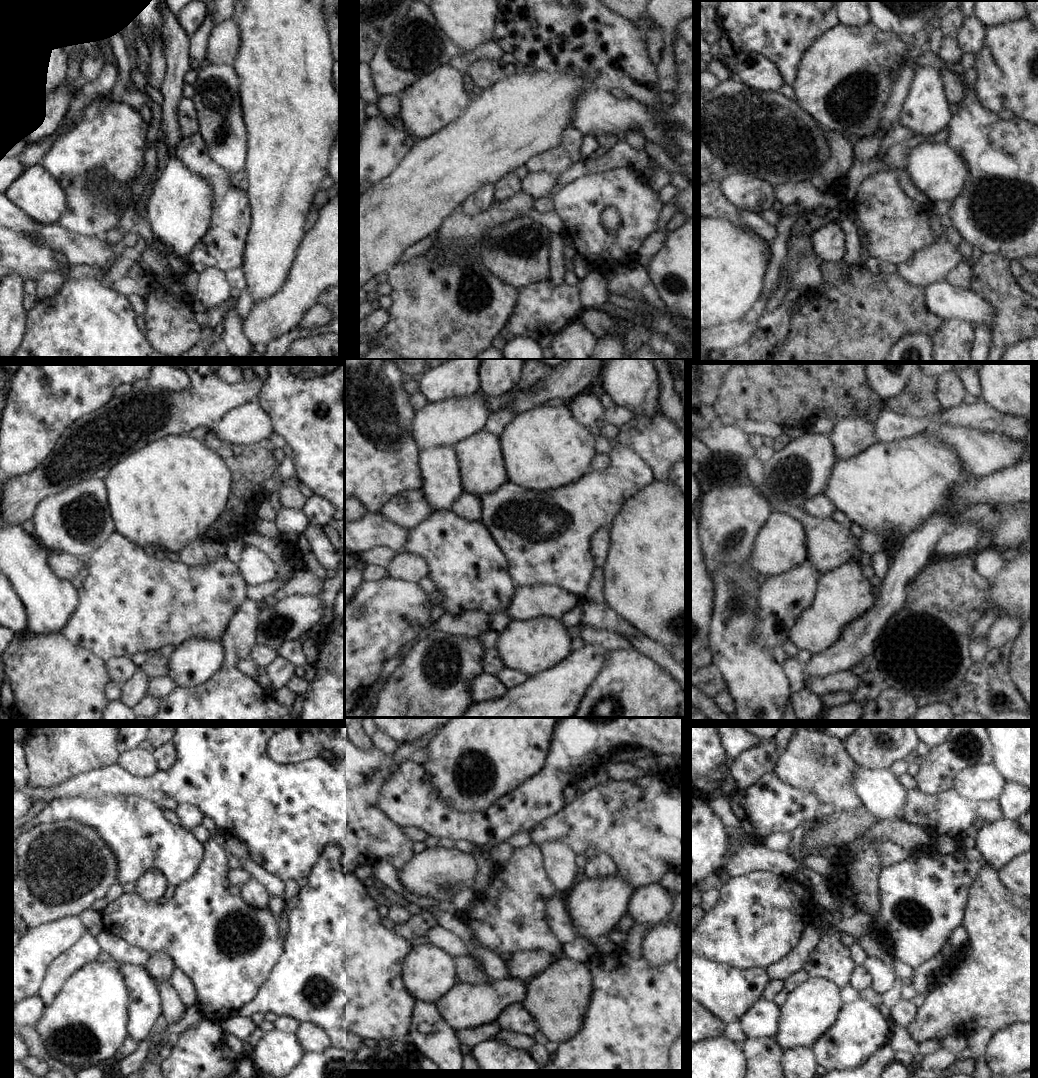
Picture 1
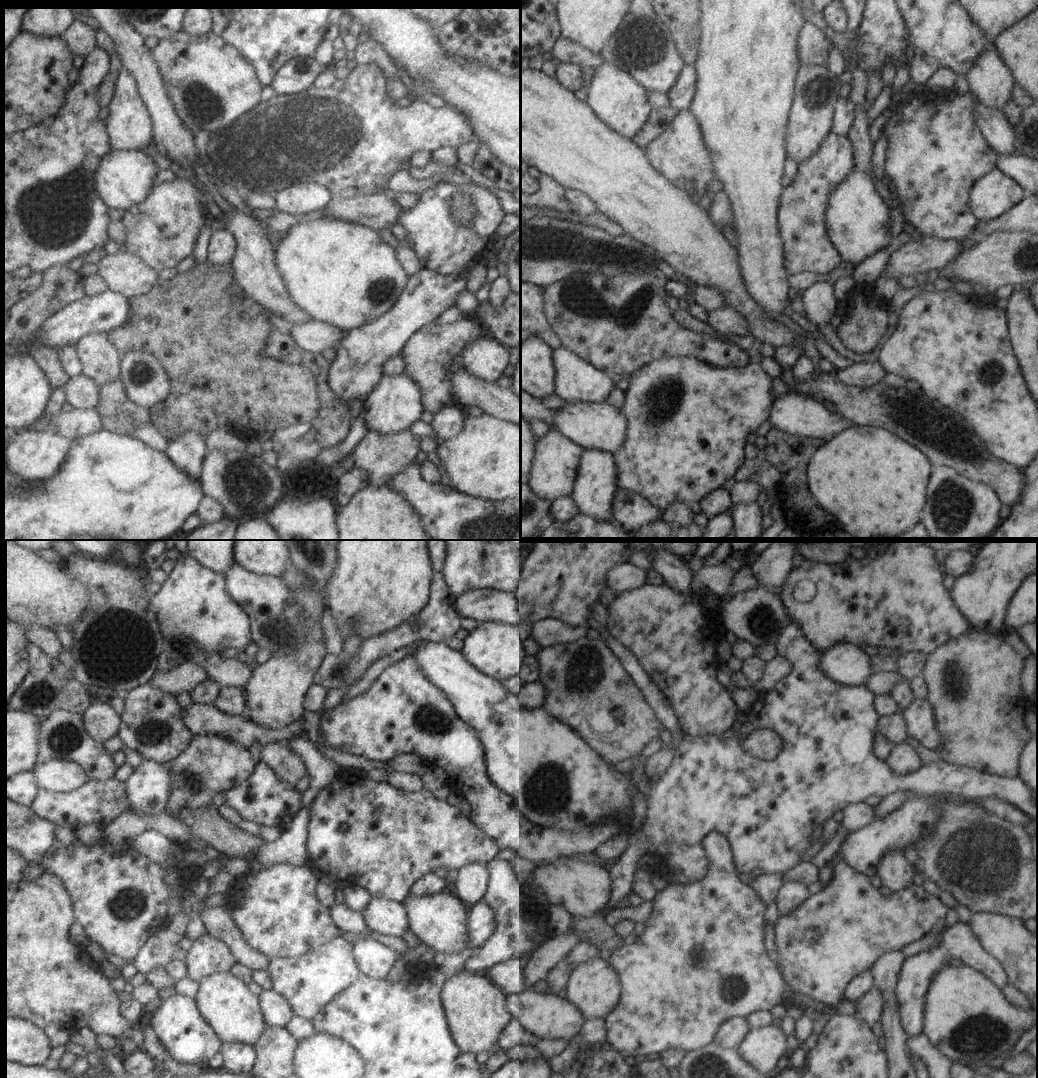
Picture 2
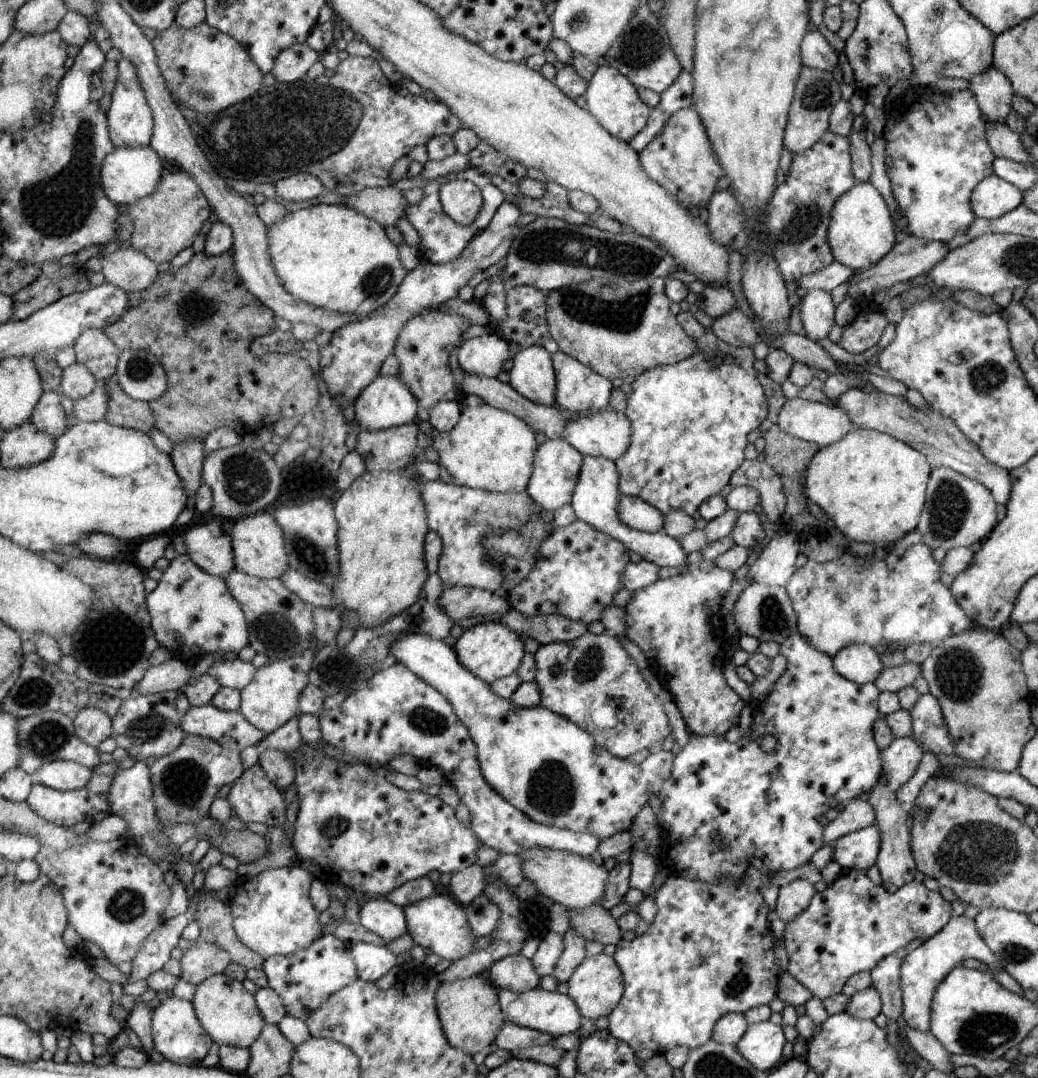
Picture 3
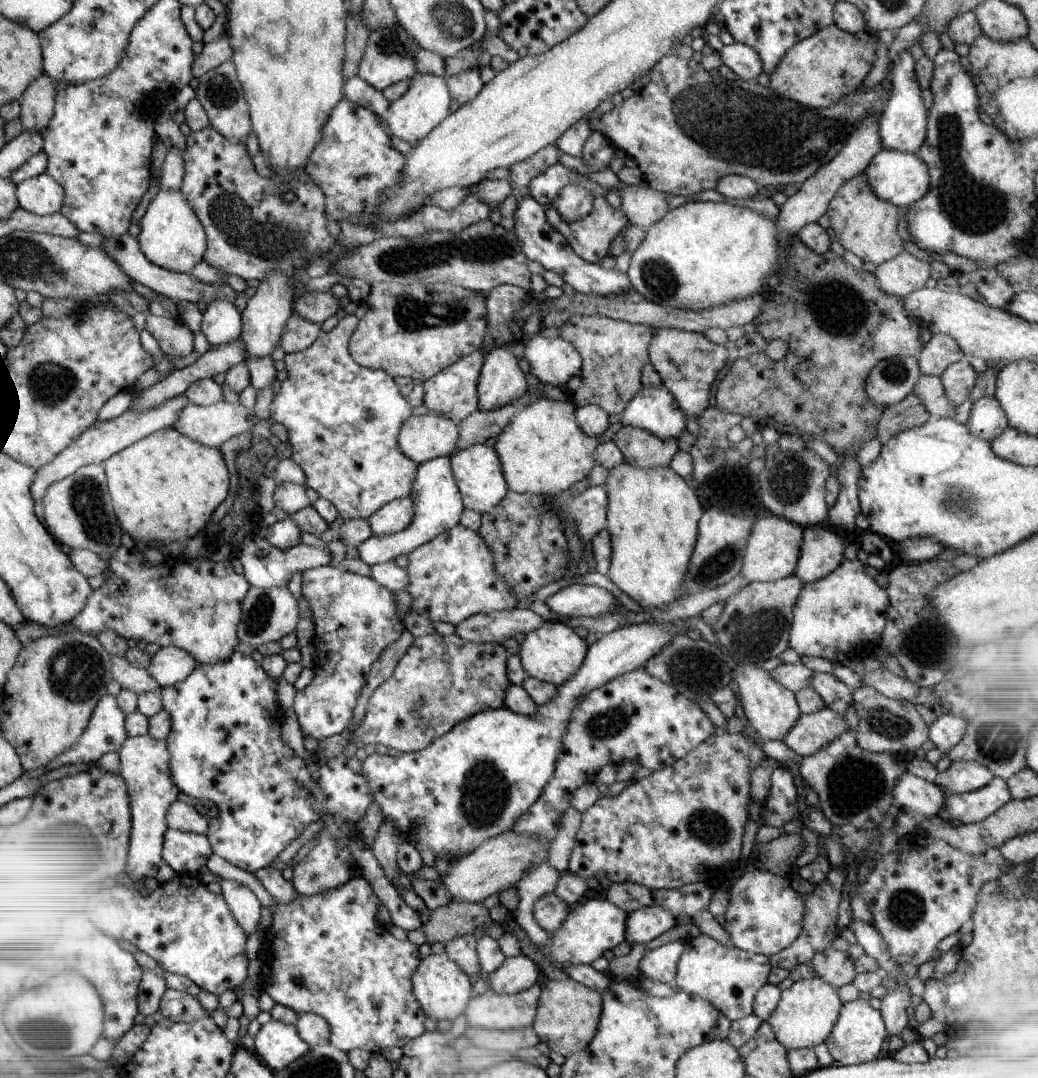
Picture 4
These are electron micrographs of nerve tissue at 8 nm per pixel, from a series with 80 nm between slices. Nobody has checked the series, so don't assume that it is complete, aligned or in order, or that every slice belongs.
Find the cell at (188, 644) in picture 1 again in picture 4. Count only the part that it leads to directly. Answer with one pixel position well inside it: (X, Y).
(172, 665)

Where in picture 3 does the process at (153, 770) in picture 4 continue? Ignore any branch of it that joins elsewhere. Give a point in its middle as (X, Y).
(895, 862)

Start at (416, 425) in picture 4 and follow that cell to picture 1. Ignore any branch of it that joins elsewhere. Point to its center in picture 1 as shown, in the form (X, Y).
(441, 423)

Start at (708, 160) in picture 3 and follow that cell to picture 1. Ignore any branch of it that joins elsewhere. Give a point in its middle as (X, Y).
(379, 148)

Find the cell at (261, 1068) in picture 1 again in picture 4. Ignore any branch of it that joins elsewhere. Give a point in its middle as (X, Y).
(278, 1044)

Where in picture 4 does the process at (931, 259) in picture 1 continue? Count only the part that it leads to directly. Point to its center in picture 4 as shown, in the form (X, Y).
(900, 275)

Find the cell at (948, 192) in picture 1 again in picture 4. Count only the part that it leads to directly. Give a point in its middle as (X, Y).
(898, 178)

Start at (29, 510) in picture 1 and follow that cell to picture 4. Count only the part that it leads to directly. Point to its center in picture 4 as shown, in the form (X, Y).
(95, 445)

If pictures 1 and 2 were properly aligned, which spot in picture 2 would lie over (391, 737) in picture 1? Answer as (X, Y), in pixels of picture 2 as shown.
(631, 751)

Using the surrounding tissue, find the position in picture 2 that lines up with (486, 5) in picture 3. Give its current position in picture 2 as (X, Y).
(490, 14)

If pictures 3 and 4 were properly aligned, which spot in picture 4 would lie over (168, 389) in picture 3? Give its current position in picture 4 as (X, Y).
(869, 389)

